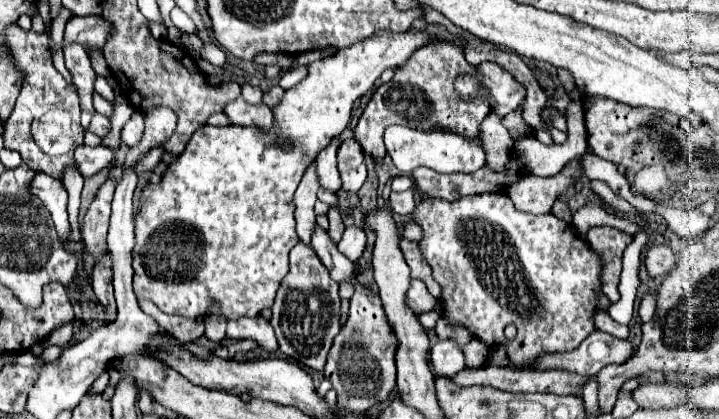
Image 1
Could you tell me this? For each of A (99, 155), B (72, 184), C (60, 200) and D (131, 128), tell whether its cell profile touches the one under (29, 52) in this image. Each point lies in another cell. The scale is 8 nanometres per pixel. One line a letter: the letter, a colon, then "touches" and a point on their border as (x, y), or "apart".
A: touches (74, 155)
B: touches (68, 168)
C: touches (49, 175)
D: apart

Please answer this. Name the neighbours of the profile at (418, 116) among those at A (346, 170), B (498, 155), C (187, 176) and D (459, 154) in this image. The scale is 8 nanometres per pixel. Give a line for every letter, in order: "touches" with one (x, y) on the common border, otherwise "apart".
A: touches (359, 144)
B: touches (480, 124)
C: touches (412, 53)
D: touches (424, 130)

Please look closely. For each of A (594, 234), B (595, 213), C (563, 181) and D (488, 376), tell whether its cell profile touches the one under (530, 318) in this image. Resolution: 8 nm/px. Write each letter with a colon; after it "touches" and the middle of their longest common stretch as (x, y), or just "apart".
A: touches (601, 260)
B: touches (576, 231)
C: touches (520, 210)
D: touches (518, 366)

